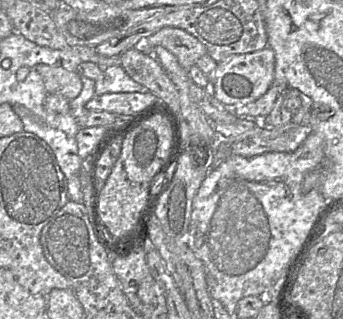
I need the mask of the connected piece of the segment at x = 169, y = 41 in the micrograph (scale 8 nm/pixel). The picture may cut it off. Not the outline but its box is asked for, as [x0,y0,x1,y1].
[134,27,207,70]

